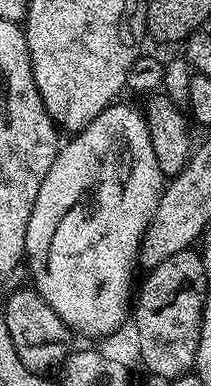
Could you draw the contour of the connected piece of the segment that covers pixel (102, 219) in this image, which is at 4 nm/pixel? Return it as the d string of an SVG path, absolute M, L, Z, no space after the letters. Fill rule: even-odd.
M115 103L108 106L88 127L73 134L70 142L63 144L58 150L52 167L48 167L48 175L44 175L44 183L40 183L40 195L36 195L36 207L32 207L32 219L28 219L28 235L26 236L25 264L30 264L30 273L34 276L33 289L45 299L48 307L60 315L60 319L66 324L67 329L75 334L83 333L86 337L106 337L114 333L122 325L122 320L127 320L128 306L132 301L132 289L130 293L130 280L134 277L134 269L138 265L138 248L142 242L144 231L152 219L152 215L158 206L158 200L164 188L164 178L160 171L160 163L156 163L156 151L152 151L152 139L146 125L146 114L141 108L133 109L130 105Z

